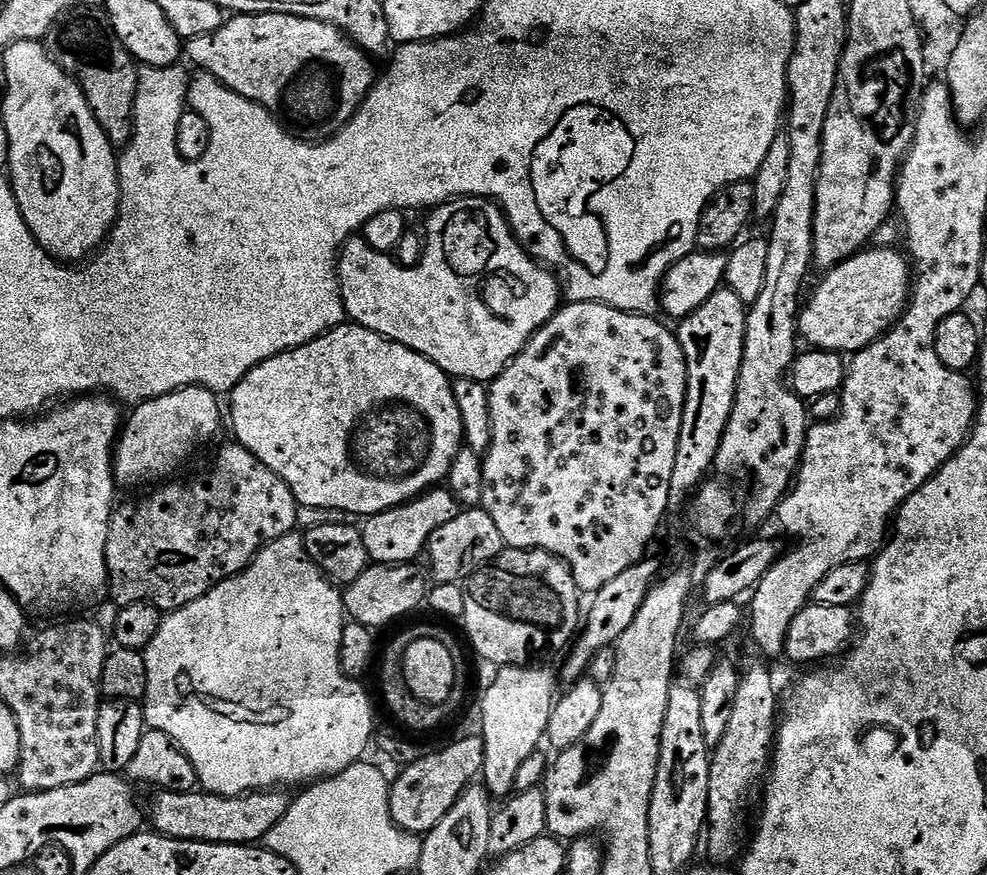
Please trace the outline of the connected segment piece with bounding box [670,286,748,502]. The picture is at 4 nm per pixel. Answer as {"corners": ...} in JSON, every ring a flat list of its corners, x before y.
{"corners":[[722,286,713,296,706,298,706,302,702,302,702,306,698,306,698,310,694,310,694,314,679,321,678,339,686,358,688,389,686,390,684,413,682,414,682,430,678,438,678,450,674,458,674,474,670,482,670,501,672,502,684,499,687,501,690,493,699,488,705,477,713,471,716,455,720,449,720,443,724,437,724,431,728,425,736,397,736,383,744,353,747,317,748,308,742,302,742,298,738,298,738,294,734,294,734,290]]}

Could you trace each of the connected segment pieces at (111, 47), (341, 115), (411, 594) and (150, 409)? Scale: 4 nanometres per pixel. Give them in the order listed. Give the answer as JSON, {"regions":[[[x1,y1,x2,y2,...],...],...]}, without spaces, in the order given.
{"regions":[[[88,8,82,9,81,12,76,11,69,10,58,17,54,26,50,26,47,36,44,37,43,46,48,51,52,61,59,64,84,91,84,96,88,100,88,105,98,122,98,126,102,126,106,138,111,142,113,148,123,150,132,141,132,115,136,105,136,91,140,77,138,64,127,52,126,46,117,38,106,15,100,12,99,14,91,12]],[[281,12,233,15,231,18,225,19,222,27,214,34,187,41,186,56,187,58,189,56,197,64,197,69,209,72,211,76,223,82,230,90,234,90,239,94,239,96,245,96,248,100,253,100,255,104,261,104,273,116,283,121,285,125,295,129,301,137,307,138,312,142,327,140,329,136,335,136,336,133,346,127,352,121,352,115,360,109,360,104,368,97,368,91,378,79,378,71,376,72,375,66,372,65,373,57,369,53,363,52,339,28,336,28,333,24,322,22,321,20,311,20,310,18,302,18,301,16,287,16]],[[373,563,363,572,354,583,347,585,343,593,344,606,347,615,357,624,365,624,368,628,379,630,383,624,392,624,395,620,400,620,403,616,408,616,419,604,423,605,427,601,430,591,430,576,423,567,419,568,419,563,411,564,378,564]],[[179,388,162,398,148,400,145,404,137,404,131,409,132,417,125,419,122,431,114,449,114,475,121,489,136,488,139,484,164,482,171,472,180,468,180,463,191,454,195,448,208,444,220,432,220,404,217,393,208,388]]]}

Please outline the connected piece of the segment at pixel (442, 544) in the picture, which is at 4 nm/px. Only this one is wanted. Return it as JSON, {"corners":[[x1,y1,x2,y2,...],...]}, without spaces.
{"corners":[[483,507,464,508,457,511,456,516,450,518,450,522,438,526,430,534,426,545,429,564,427,567,436,584,463,585,481,568,486,568,492,561,497,560,505,550,504,539,494,518,490,518,490,514]]}

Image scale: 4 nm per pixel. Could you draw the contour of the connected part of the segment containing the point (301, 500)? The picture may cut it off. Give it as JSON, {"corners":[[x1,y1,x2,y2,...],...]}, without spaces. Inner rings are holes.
{"corners":[[345,322,316,340,311,340,309,344,292,348,289,352,283,352,254,366,254,370,245,374,242,382,238,382,238,386,230,393,232,428,236,431,235,439,239,444,254,453,271,472,278,474,278,478,286,482,286,486,290,486,297,505,333,508,347,512,352,518,367,518,415,500,441,482,447,481,448,471,464,444,462,414,458,414,458,402,454,402,452,385,453,381,448,373,443,372,437,364,430,362,422,354,402,346,397,340,387,340,384,336,371,332,369,328,363,328,361,324]]}

